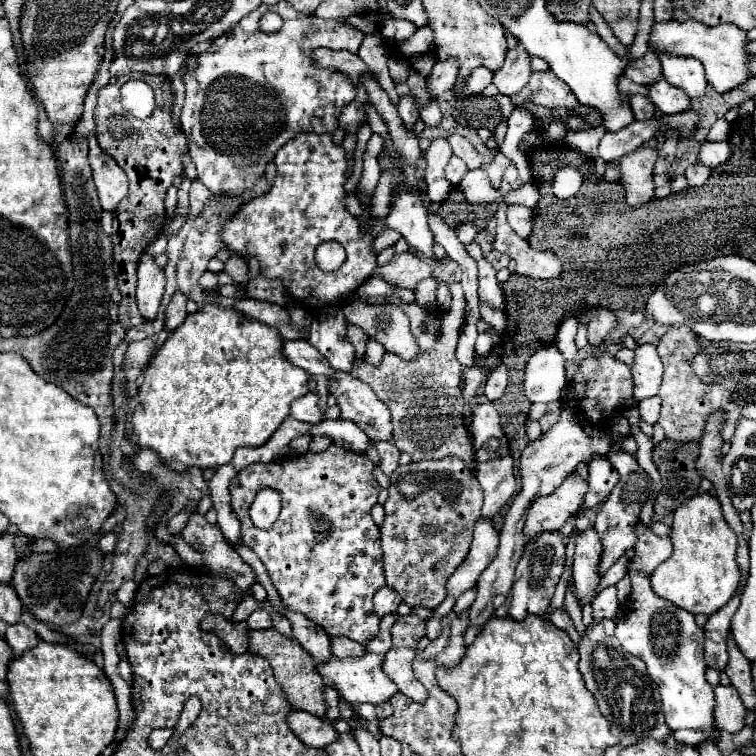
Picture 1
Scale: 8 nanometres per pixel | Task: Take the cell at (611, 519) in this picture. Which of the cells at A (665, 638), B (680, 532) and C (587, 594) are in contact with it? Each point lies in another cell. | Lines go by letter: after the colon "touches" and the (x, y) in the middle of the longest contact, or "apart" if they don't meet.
A: touches (635, 534)
B: apart
C: touches (601, 549)

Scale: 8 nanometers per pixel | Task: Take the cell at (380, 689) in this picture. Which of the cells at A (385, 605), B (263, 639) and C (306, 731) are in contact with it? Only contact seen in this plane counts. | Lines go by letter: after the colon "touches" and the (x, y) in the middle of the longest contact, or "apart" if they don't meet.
A: apart
B: touches (320, 674)
C: apart

